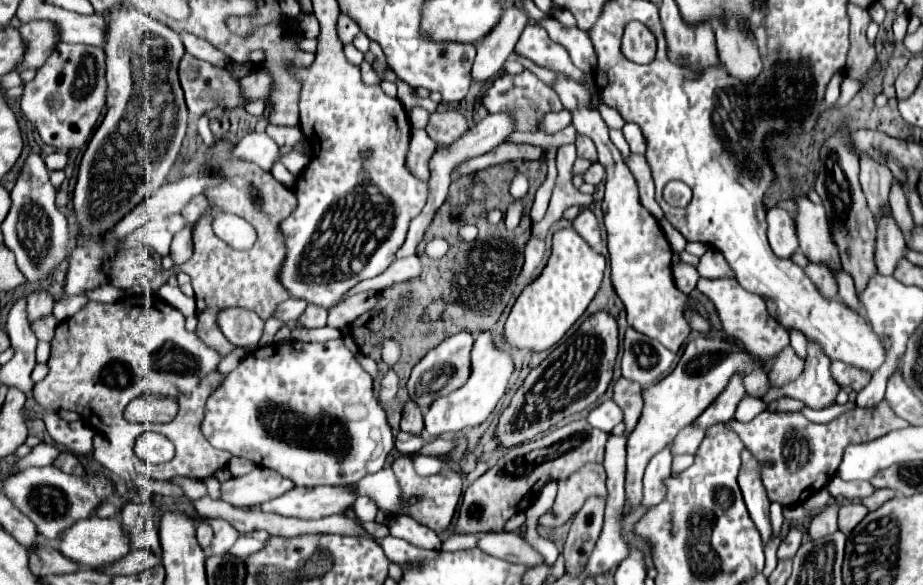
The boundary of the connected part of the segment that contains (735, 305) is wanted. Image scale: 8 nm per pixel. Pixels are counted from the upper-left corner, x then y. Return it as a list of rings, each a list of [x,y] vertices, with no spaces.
[[[700,278],[696,288],[714,302],[720,316],[722,332],[727,336],[734,336],[744,348],[748,348],[748,352],[752,352],[752,356],[762,363],[762,369],[769,372],[769,362],[788,344],[788,334],[780,324],[776,324],[776,320],[770,318],[764,298],[752,292],[746,292],[734,278],[714,280]]]

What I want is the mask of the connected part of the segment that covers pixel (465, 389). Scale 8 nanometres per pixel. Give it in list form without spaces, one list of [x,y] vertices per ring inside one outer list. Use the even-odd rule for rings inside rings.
[[[490,332],[476,334],[474,348],[472,348],[472,374],[470,374],[468,382],[462,388],[458,388],[456,392],[432,402],[432,406],[424,414],[426,432],[430,432],[432,436],[440,436],[446,432],[460,432],[464,428],[482,424],[490,416],[490,412],[496,408],[498,400],[504,396],[512,370],[514,370],[514,364],[512,364],[510,350],[496,348],[492,344]]]

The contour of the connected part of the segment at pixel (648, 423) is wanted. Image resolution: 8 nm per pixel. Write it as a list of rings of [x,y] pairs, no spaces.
[[[698,336],[696,340],[688,342],[678,366],[662,378],[658,384],[652,384],[644,390],[644,410],[636,424],[636,428],[628,436],[628,470],[626,470],[626,502],[630,504],[630,510],[640,508],[642,498],[642,476],[644,468],[650,462],[650,458],[660,452],[664,446],[672,444],[676,434],[688,426],[690,422],[716,400],[716,396],[724,390],[730,376],[734,372],[746,374],[752,368],[758,368],[760,364],[742,350],[740,344],[726,342],[722,336]]]

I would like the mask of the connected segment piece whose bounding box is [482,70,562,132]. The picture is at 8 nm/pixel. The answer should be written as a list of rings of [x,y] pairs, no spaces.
[[[524,70],[522,74],[514,74],[514,76],[500,74],[498,78],[494,78],[494,82],[486,88],[486,92],[482,96],[482,106],[488,110],[488,114],[512,112],[514,122],[516,122],[516,116],[524,116],[522,122],[516,122],[516,128],[520,132],[538,132],[540,130],[540,116],[544,116],[546,112],[562,110],[562,102],[556,96],[556,92],[528,70]]]

